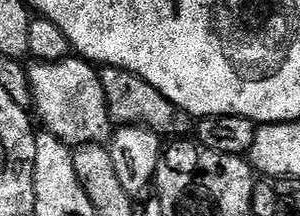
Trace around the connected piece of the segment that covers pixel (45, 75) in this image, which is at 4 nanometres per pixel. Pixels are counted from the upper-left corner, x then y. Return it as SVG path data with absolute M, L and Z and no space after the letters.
M72 55L57 63L32 66L27 69L27 82L31 84L33 109L39 112L46 132L60 137L72 147L110 142L113 126L105 103L105 91L101 91L101 81L92 62Z

